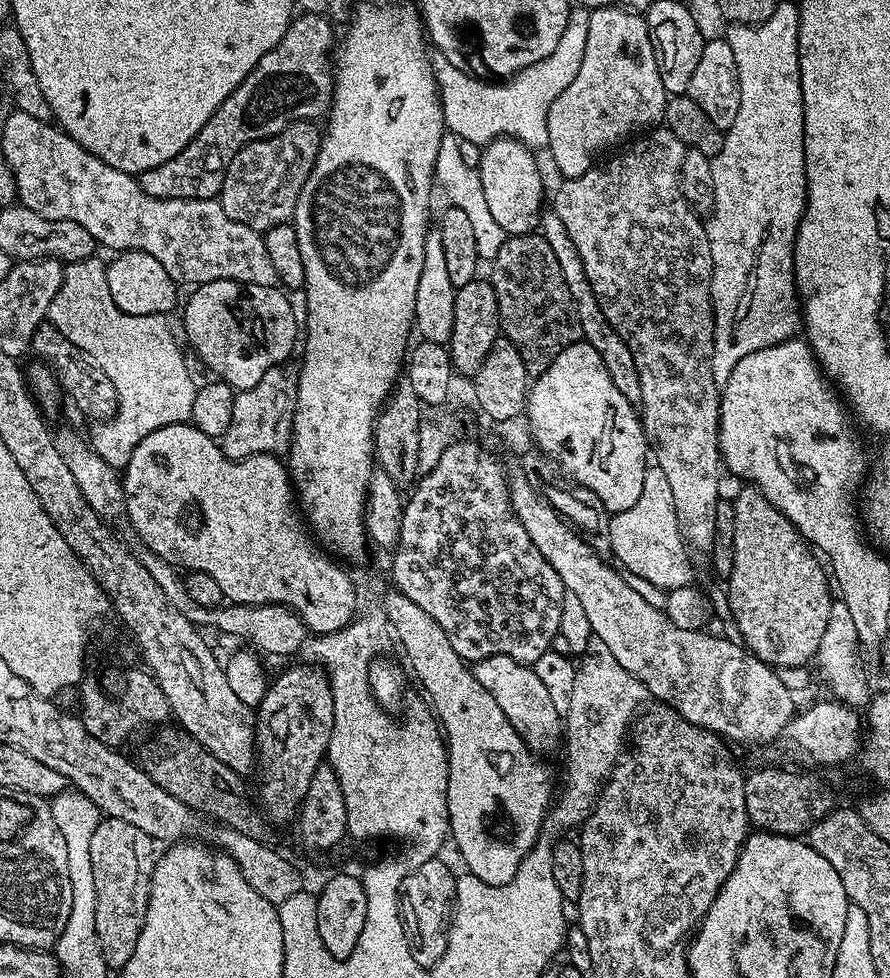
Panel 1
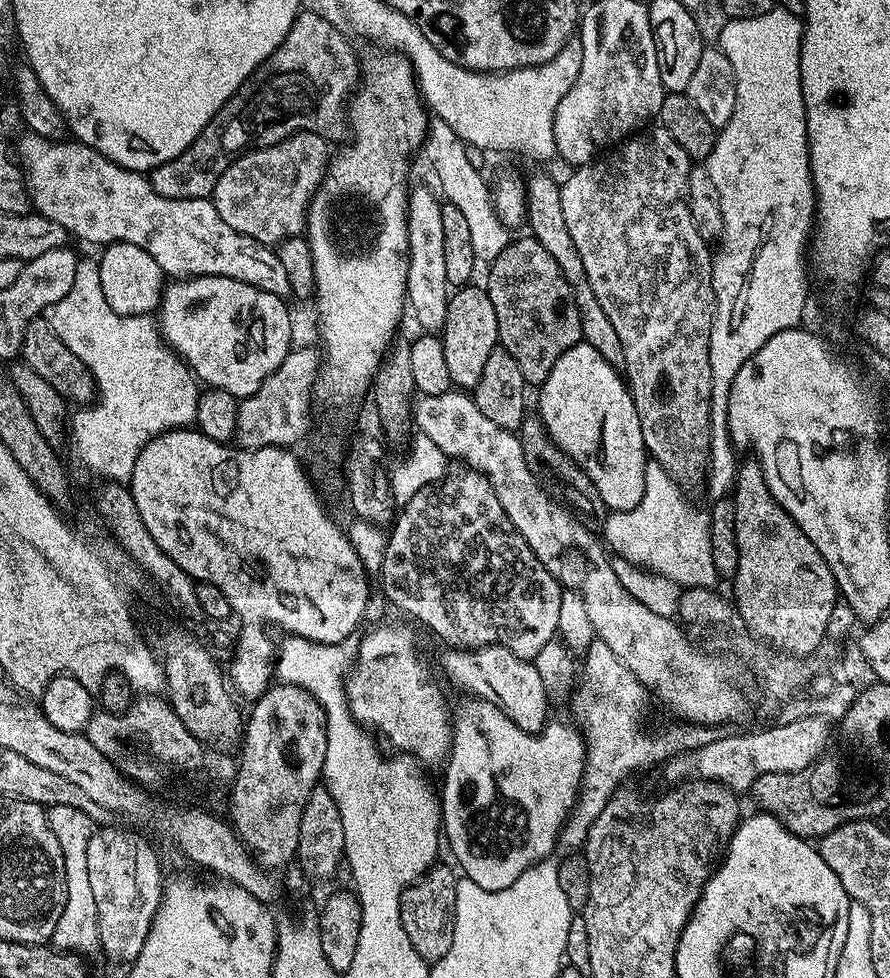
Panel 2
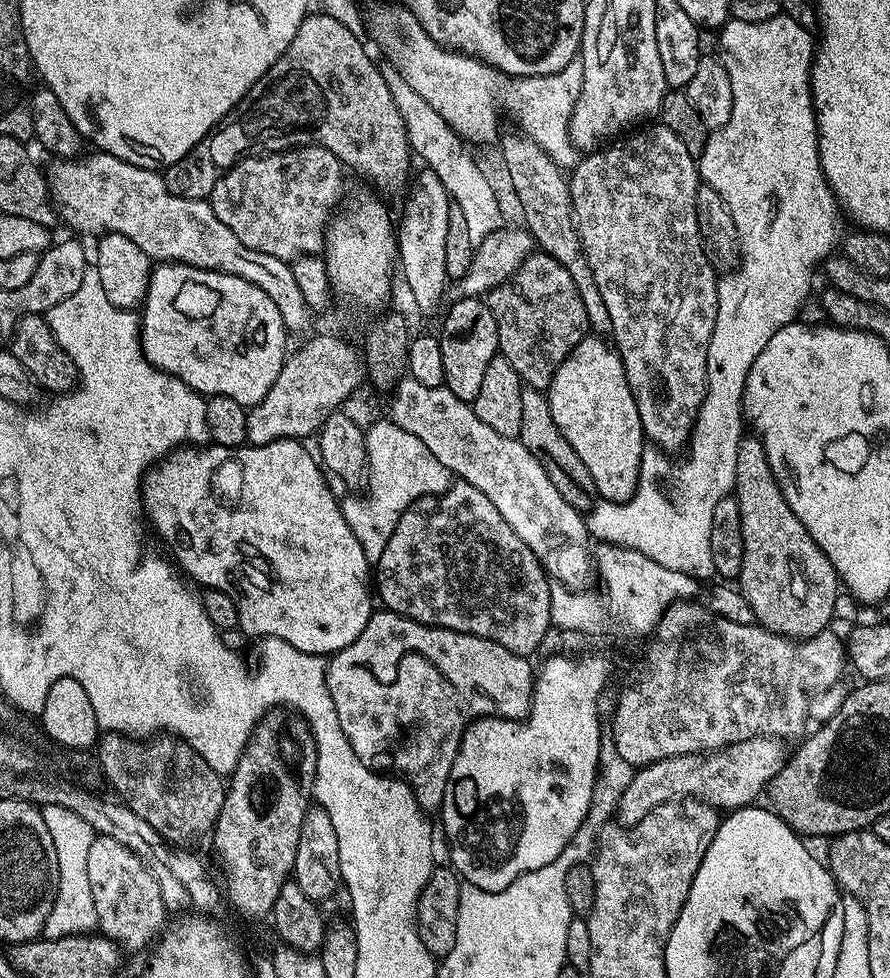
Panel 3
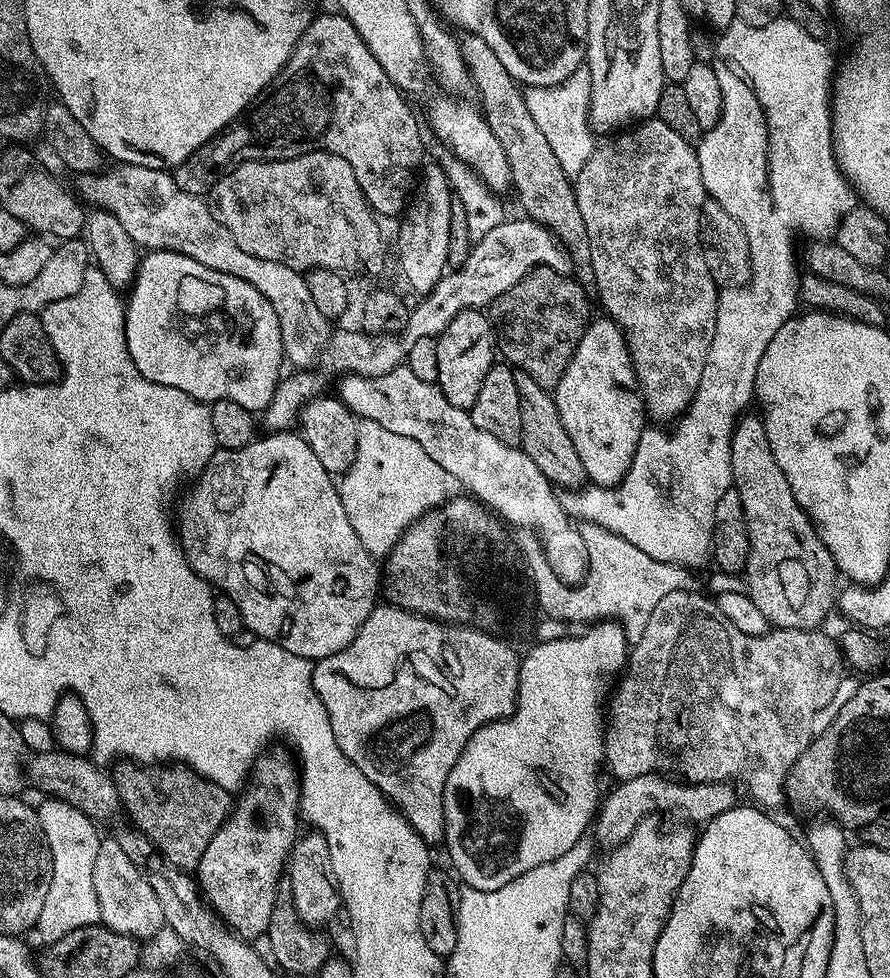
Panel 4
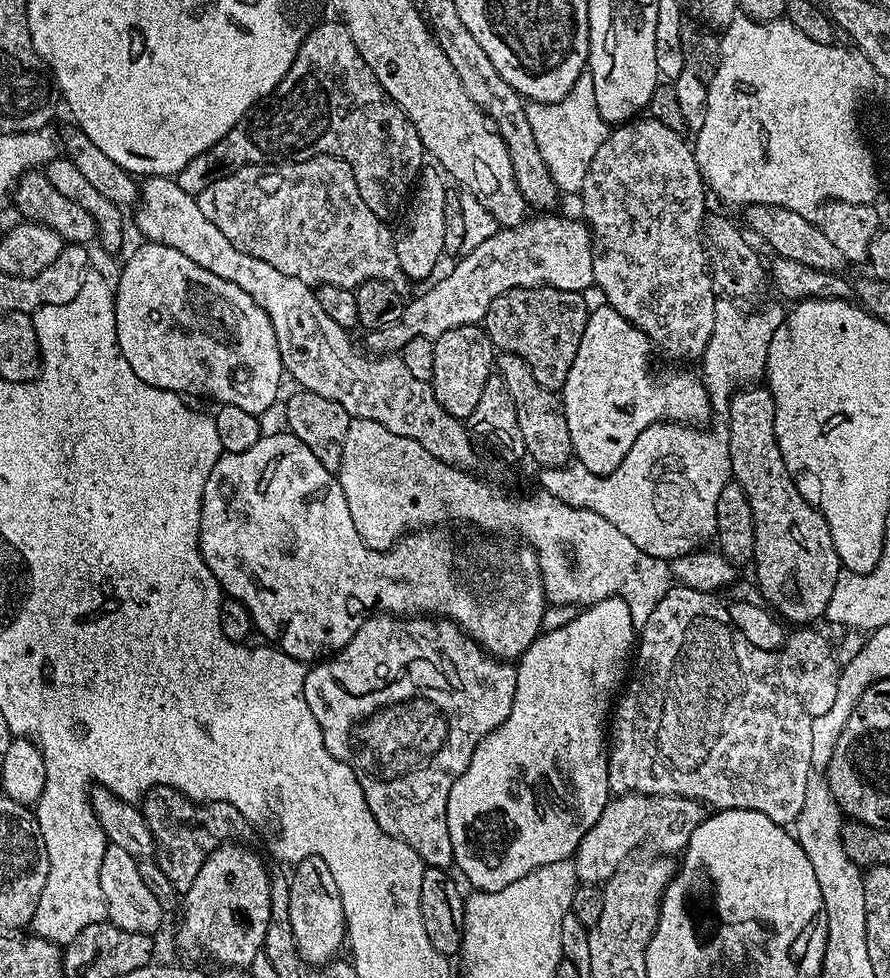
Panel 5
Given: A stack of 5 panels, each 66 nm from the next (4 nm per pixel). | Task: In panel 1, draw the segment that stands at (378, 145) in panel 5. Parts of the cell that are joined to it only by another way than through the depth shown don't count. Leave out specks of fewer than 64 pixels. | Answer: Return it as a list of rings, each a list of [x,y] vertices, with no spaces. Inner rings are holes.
[[[304,12],[288,25],[286,34],[250,70],[250,74],[214,110],[214,114],[198,130],[198,134],[170,162],[139,173],[142,190],[150,198],[163,200],[211,200],[219,197],[226,170],[245,144],[250,140],[267,140],[296,120],[313,122],[327,117],[332,106],[334,75],[334,40],[332,24],[327,15]]]

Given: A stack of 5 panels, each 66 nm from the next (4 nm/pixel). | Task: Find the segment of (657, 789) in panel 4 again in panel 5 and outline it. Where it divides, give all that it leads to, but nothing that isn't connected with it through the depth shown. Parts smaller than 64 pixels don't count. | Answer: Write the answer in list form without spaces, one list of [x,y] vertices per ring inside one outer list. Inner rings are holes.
[[[616,796],[609,799],[602,818],[590,826],[586,838],[576,847],[574,863],[576,879],[580,884],[602,886],[625,864],[629,863],[635,848],[649,840],[661,853],[676,854],[688,845],[690,834],[699,826],[706,815],[705,805],[699,800],[687,800],[681,796]]]

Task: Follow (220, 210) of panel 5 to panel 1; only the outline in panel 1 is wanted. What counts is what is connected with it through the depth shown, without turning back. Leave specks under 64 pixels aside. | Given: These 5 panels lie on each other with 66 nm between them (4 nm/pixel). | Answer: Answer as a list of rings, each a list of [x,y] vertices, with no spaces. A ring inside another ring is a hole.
[[[296,120],[293,124],[288,124],[280,132],[275,132],[273,136],[268,137],[267,140],[250,140],[245,144],[242,150],[238,150],[238,154],[234,154],[234,158],[230,162],[230,166],[224,175],[224,181],[220,187],[219,201],[222,210],[226,210],[226,214],[230,214],[230,218],[234,218],[234,222],[242,222],[246,226],[250,226],[256,232],[261,234],[268,232],[274,226],[291,221],[296,214],[296,203],[300,197],[300,191],[304,188],[304,183],[310,178],[310,170],[314,166],[314,162],[318,158],[318,150],[320,149],[320,142],[322,139],[321,129],[316,129],[317,125],[310,120]]]

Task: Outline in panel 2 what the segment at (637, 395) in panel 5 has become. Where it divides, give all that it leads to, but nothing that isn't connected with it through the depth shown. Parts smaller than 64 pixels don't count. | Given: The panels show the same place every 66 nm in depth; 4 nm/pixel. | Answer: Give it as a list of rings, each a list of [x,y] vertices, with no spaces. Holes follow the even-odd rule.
[[[583,342],[575,344],[554,362],[550,378],[539,385],[538,392],[538,415],[544,429],[567,456],[574,458],[590,482],[598,486],[605,509],[613,512],[633,510],[642,501],[646,486],[644,471],[650,457],[644,447],[636,407],[617,365],[606,362],[594,346]]]

